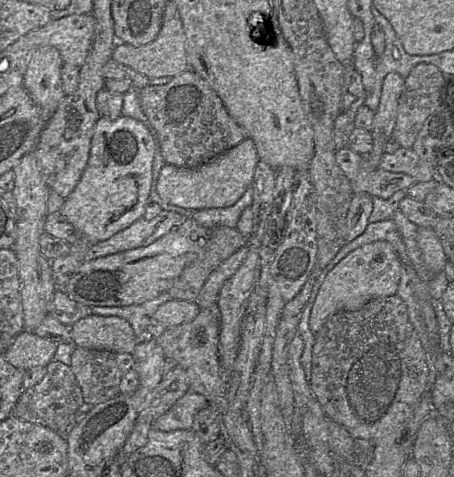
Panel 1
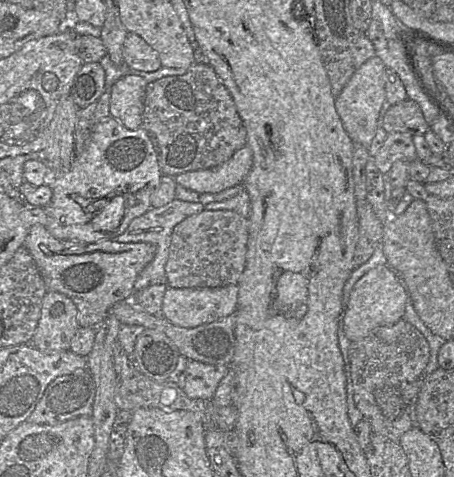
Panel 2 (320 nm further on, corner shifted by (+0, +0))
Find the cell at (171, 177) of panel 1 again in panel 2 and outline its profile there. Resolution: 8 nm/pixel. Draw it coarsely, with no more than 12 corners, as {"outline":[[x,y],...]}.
{"outline":[[248,146],[175,182],[197,193],[242,185],[252,166]]}

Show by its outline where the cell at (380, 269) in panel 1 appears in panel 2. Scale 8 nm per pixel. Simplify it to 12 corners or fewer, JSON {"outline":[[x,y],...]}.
{"outline":[[390,266],[354,285],[342,316],[352,342],[404,315],[407,289]]}

